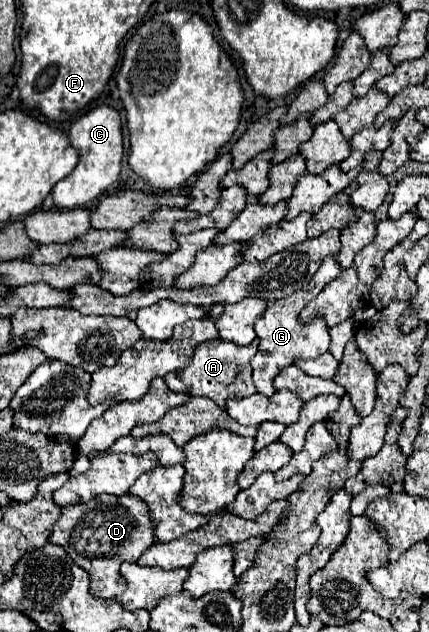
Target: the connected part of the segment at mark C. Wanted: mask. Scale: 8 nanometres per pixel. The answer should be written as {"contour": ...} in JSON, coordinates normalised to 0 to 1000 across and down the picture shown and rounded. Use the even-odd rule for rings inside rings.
{"contour":[[[235,165],[212,177],[193,180],[179,193],[170,193],[161,222],[170,234],[184,237],[184,259],[175,269],[138,285],[124,297],[124,320],[138,329],[179,329],[198,326],[231,313],[282,275],[282,253],[287,253],[287,209],[282,209],[282,184],[268,171]]]}

